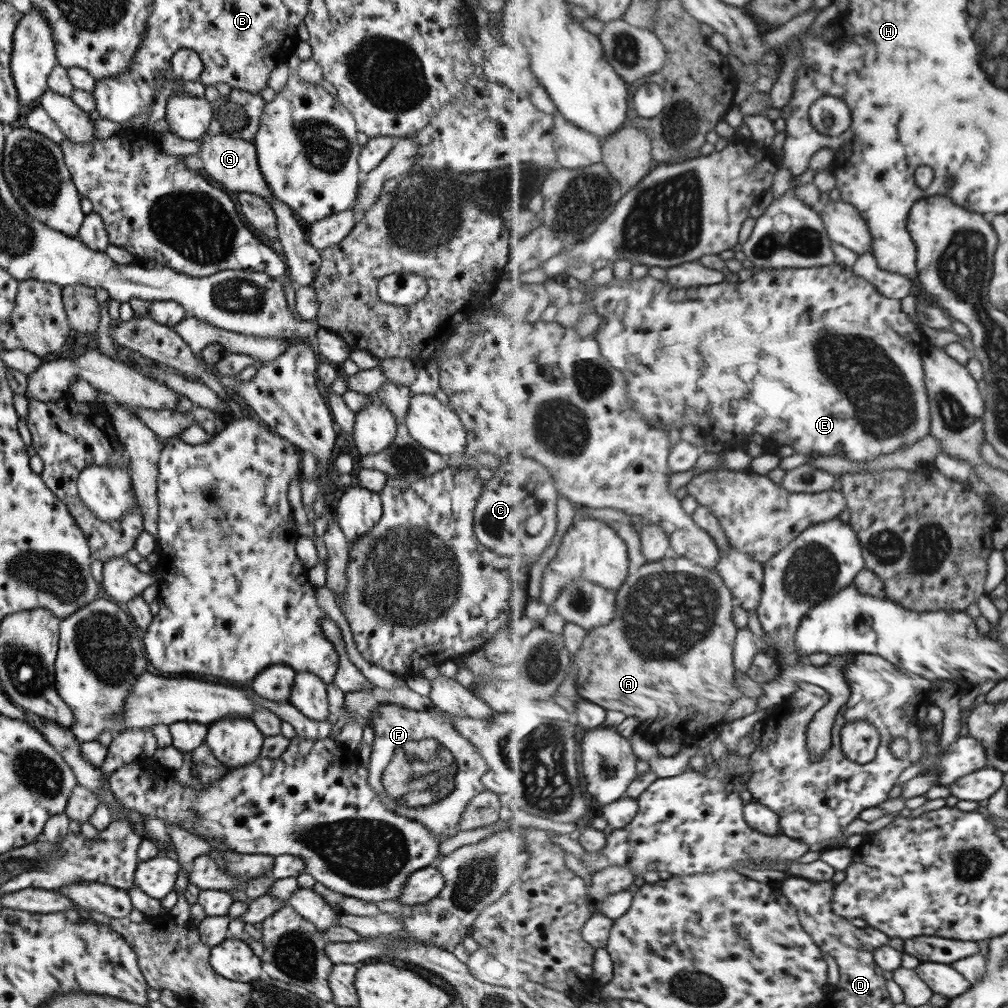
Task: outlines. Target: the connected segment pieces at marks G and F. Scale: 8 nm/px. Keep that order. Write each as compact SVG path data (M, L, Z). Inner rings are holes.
M205 132L198 138L198 142L200 143L196 156L202 162L202 171L215 182L222 184L229 193L248 192L262 199L273 197L258 169L255 147L251 142L221 132L212 135Z
M383 703L379 704L378 709L374 712L372 718L372 725L370 726L373 731L373 742L370 746L369 763L367 764L367 784L375 796L385 805L391 812L396 812L399 816L404 816L409 820L420 822L432 836L438 838L439 842L453 836L458 831L458 820L462 816L462 812L466 809L468 802L484 789L480 778L487 771L487 765L477 752L476 748L471 746L465 738L459 736L459 731L452 725L450 718L443 715L443 712L434 711L431 707L430 711L412 710L409 708L400 707L397 704Z

